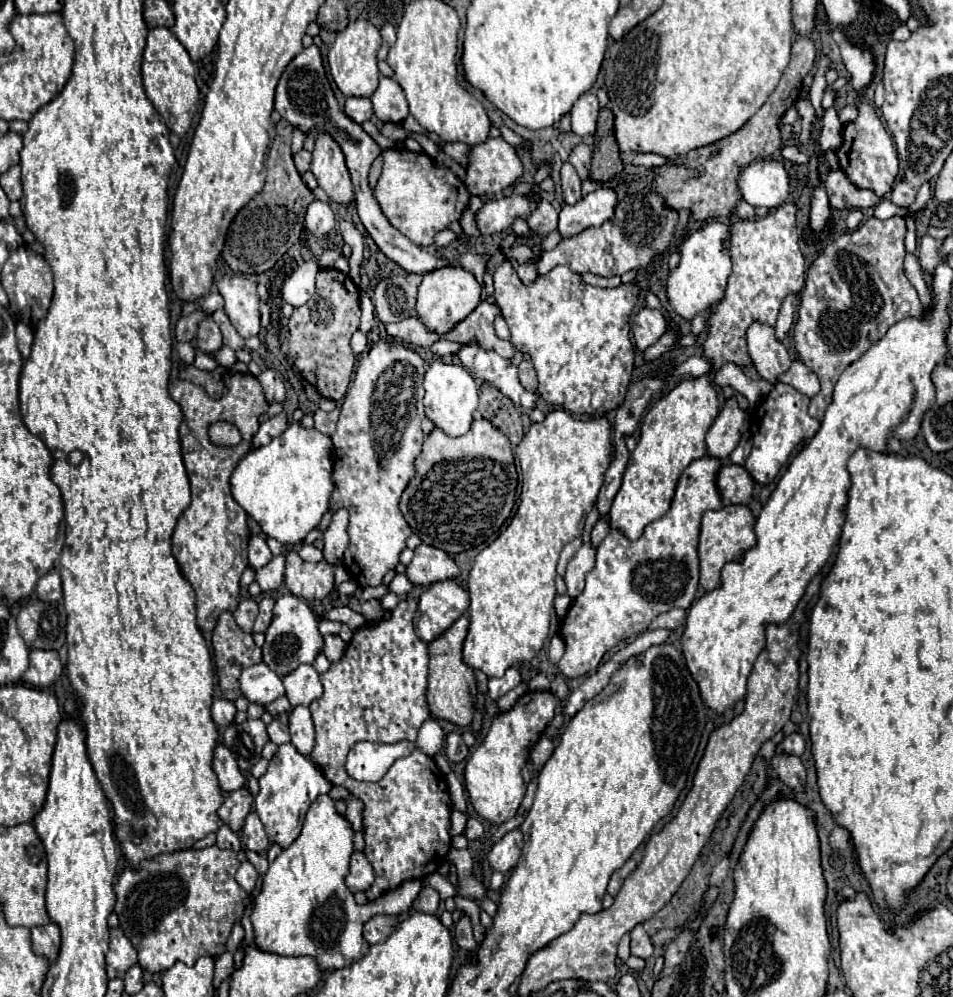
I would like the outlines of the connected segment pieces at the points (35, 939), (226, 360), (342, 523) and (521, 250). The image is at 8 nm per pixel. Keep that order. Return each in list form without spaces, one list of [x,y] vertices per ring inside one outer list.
[[[49,923],[43,927],[33,927],[31,929],[31,943],[33,943],[33,951],[37,955],[43,955],[49,961],[55,961],[57,953],[59,953],[59,943],[61,943],[59,927],[55,923]]]
[[[221,347],[221,349],[215,353],[215,361],[217,361],[221,367],[231,369],[231,367],[235,365],[237,357],[235,357],[235,351],[233,351],[233,349],[229,349],[229,347]]]
[[[339,509],[333,513],[331,525],[325,529],[323,535],[323,555],[325,561],[331,565],[337,565],[343,557],[343,551],[349,545],[349,535],[347,535],[347,523],[349,523],[349,513],[345,509]]]
[[[513,245],[509,251],[507,251],[507,259],[515,259],[517,263],[529,263],[533,257],[531,257],[531,247],[529,245]]]

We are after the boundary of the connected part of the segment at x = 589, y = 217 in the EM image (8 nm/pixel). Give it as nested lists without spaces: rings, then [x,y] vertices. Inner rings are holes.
[[[599,187],[575,205],[565,205],[559,213],[559,233],[563,237],[573,237],[587,227],[599,227],[613,217],[619,205],[617,191],[613,187]]]

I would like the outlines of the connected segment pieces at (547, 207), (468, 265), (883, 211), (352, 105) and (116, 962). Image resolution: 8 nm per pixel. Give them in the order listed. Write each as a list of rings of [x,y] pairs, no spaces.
[[[541,201],[535,207],[535,211],[529,215],[527,223],[529,223],[529,229],[537,237],[545,237],[557,229],[557,211],[553,209],[553,205],[549,201]]]
[[[463,253],[459,257],[459,265],[467,271],[471,271],[475,275],[475,279],[479,283],[483,283],[483,273],[485,273],[485,265],[489,261],[489,255],[479,255],[479,253]]]
[[[883,199],[877,207],[875,207],[875,217],[877,219],[889,219],[889,217],[905,217],[909,213],[907,207],[895,207],[895,203],[891,203],[889,199]]]
[[[347,97],[345,115],[355,123],[365,123],[373,117],[373,103],[369,97]]]
[[[111,929],[111,941],[107,951],[107,975],[109,979],[123,977],[125,971],[137,963],[137,951],[121,929]]]

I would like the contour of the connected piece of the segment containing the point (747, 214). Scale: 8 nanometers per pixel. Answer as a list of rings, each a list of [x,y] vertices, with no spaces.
[[[741,201],[741,203],[737,203],[735,207],[733,207],[733,211],[731,211],[737,219],[753,219],[755,217],[755,211],[753,211],[753,207],[749,205],[749,203],[745,203],[745,201]]]

